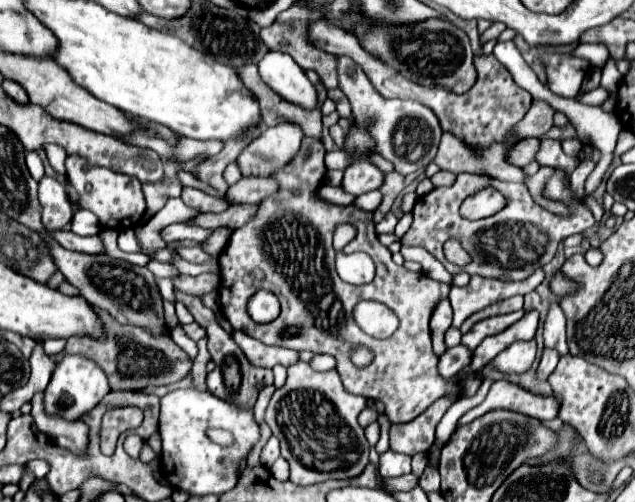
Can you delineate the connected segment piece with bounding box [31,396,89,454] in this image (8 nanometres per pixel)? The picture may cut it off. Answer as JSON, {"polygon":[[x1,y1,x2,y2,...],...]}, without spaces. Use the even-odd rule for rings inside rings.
{"polygon":[[33,396,31,400,31,414,35,416,35,424,37,428,47,434,49,438,53,438,59,446,69,448,77,454,81,454,81,450,85,450,87,446,87,426,77,422,65,422,57,416,47,416,45,408,43,408,43,396]]}

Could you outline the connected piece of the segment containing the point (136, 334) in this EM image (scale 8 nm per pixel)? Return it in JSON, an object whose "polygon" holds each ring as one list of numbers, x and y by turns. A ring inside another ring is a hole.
{"polygon":[[91,306,105,330,105,338,91,338,91,336,73,336,67,340,67,346,61,354,83,354,91,360,95,360,107,374,109,386,113,390,129,388,129,390,143,390,149,386,167,386,181,378,185,378,191,372,191,360,189,356,173,342,169,334,161,334,161,338,153,338,149,330,141,326,127,326,119,324,109,312]]}

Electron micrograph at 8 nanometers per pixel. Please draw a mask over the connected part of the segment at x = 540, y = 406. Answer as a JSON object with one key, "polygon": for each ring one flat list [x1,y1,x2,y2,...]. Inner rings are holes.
{"polygon":[[503,378,491,386,487,398,479,406,471,408,469,412,465,412,459,418,457,426,465,426,465,424,473,422,475,418,487,414,489,410,499,410,499,408,515,410,515,412,529,414,529,416,541,418,541,420,555,420,557,410,559,410,559,402,557,402,555,394,549,394,549,396,533,394,533,392,525,390,523,386,513,384]]}

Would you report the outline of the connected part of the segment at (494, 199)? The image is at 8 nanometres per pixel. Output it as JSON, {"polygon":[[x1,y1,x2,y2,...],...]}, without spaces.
{"polygon":[[485,188,463,202,461,216,467,220,481,220,481,218,497,214,505,206,505,202,507,200,497,190]]}

